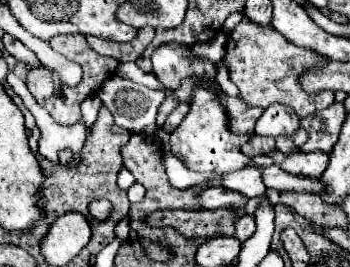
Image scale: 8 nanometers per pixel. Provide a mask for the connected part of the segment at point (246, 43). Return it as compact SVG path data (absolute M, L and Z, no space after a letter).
M246 17L236 25L226 43L226 61L230 65L230 79L240 89L240 97L248 105L268 107L272 103L290 105L300 119L322 111L334 103L334 93L324 91L314 97L306 95L298 85L298 71L306 65L306 49L292 45L288 39L280 37L272 27L252 25Z

